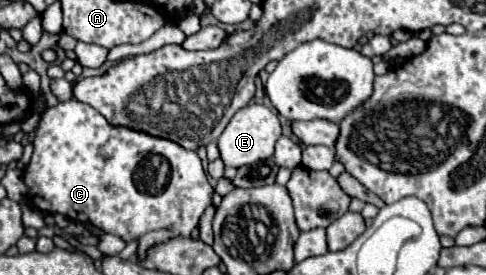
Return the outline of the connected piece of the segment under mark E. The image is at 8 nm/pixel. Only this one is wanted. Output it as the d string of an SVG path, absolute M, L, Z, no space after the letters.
M252 103L248 107L242 107L232 121L228 123L228 127L224 129L224 133L218 139L218 149L220 149L220 157L224 161L224 165L228 167L242 167L242 165L252 165L256 161L268 159L274 155L274 143L276 139L282 135L280 131L280 121L278 115L258 103Z

